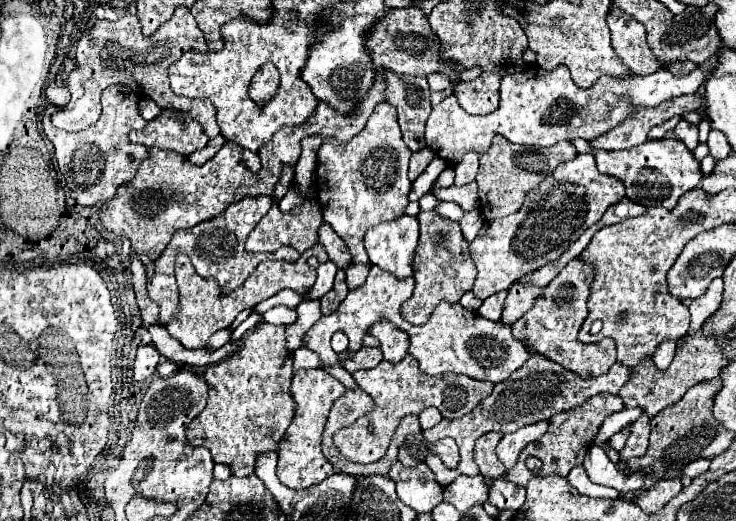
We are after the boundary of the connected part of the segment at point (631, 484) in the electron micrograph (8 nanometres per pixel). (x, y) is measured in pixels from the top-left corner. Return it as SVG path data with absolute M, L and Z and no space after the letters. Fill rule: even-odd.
M591 446L587 450L583 466L585 466L591 482L615 488L621 494L639 490L643 486L643 480L645 480L645 476L635 476L635 474L623 476L623 472L617 468L617 464L613 464L607 458L607 454L603 452L603 448L597 448L597 446Z

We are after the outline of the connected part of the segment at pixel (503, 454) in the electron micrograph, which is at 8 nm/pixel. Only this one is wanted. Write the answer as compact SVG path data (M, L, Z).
M543 420L543 422L535 422L531 426L523 426L523 428L519 428L513 434L505 434L503 440L497 446L499 460L505 464L505 468L513 468L515 462L517 462L517 458L519 458L519 454L521 454L521 450L529 442L539 440L545 432L547 432L547 422Z

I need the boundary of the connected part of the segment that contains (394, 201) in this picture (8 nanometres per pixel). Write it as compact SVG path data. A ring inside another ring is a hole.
M389 102L377 104L373 114L367 120L367 126L363 128L363 132L357 134L355 138L351 138L349 142L341 144L335 138L327 138L323 142L323 146L319 148L319 152L317 152L317 180L321 182L321 186L317 186L317 198L321 202L325 222L343 238L343 242L347 244L347 248L353 256L353 264L369 264L369 258L367 258L367 252L363 246L365 232L369 228L373 228L375 224L395 220L403 214L403 208L409 202L407 192L411 190L411 182L407 178L409 158L411 158L411 152L401 138L395 106L391 106Z

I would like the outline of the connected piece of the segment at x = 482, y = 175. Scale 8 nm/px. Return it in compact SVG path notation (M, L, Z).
M495 136L491 148L481 156L481 168L477 172L477 186L479 186L479 210L487 220L503 218L519 210L523 204L525 194L535 188L541 180L545 180L561 162L575 158L577 150L571 142L559 142L551 148L537 148L527 150L527 146L511 144L503 136Z

